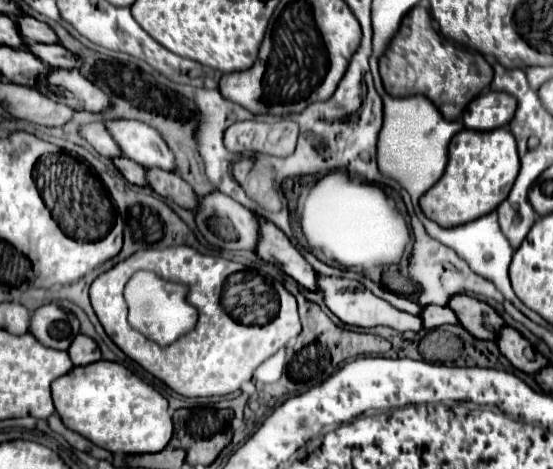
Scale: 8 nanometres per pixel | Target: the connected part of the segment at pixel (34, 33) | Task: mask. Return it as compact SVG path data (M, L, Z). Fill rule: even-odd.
M18 17L18 29L26 37L26 43L58 43L54 29L48 23L42 23L34 17Z

